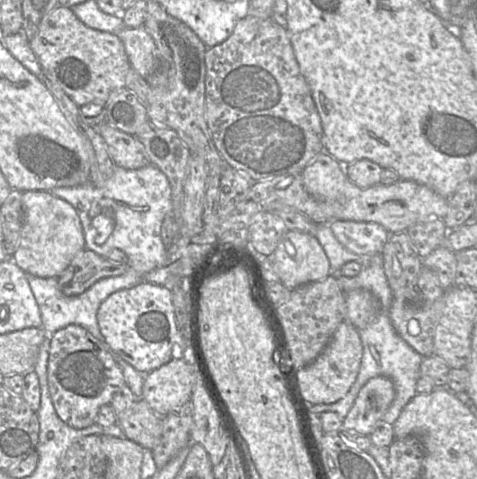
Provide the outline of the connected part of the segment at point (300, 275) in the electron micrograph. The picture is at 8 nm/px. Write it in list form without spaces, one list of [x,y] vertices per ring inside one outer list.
[[[288,230],[268,258],[279,281],[291,290],[331,274],[323,247],[310,233]]]

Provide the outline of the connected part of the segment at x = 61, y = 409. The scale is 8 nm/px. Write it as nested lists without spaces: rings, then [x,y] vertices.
[[[70,324],[50,338],[47,378],[56,413],[69,426],[82,429],[95,423],[100,407],[109,404],[125,384],[123,372],[101,341],[79,325]]]

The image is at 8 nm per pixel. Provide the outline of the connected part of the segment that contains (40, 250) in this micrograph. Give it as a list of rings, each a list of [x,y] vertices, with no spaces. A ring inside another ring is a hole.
[[[24,191],[21,201],[22,228],[19,245],[12,260],[25,273],[41,278],[57,278],[76,253],[85,248],[77,211],[71,204],[47,191]]]

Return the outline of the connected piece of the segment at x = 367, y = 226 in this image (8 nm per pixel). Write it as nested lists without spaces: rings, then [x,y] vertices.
[[[334,220],[329,225],[345,248],[363,256],[379,254],[391,235],[387,229],[375,222]]]

